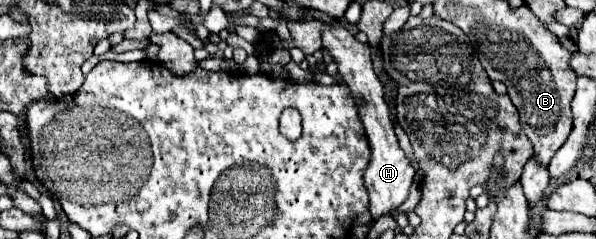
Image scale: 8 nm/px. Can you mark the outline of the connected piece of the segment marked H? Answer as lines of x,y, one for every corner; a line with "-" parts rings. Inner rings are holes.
324,22
324,28
322,28
322,46
336,62
342,82
350,88
350,94
356,100
358,114
366,130
366,138
370,144
370,162
364,172
364,186
368,190
370,214
374,220
378,220
382,214
396,214
396,208
408,198
408,190
416,170
410,166
402,148
398,146
398,138
390,122
388,106
384,102
384,88
372,70
372,58
370,58
372,48
368,44
358,42
346,28
336,28
332,32
332,24
328,22

